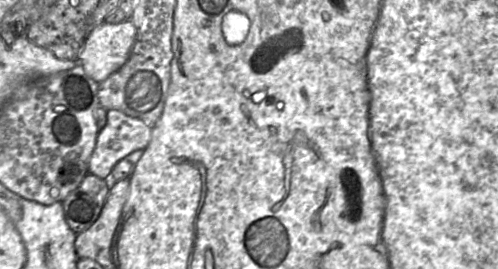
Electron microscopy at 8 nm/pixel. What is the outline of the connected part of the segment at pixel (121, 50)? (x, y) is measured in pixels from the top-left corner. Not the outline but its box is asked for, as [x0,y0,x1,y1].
[78,20,136,83]

